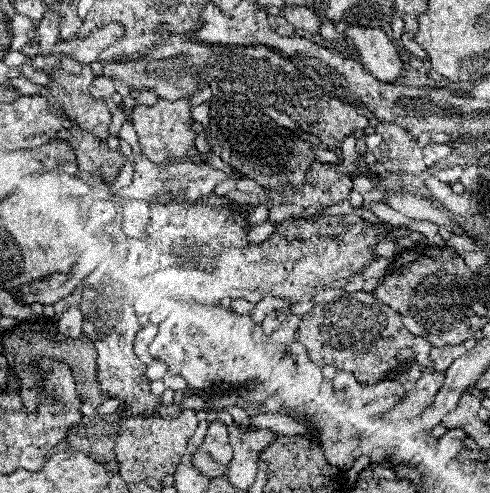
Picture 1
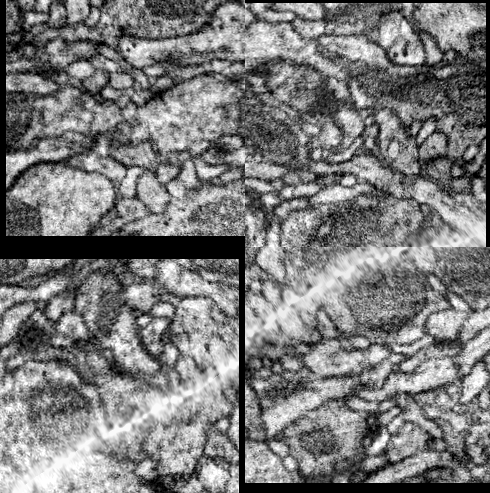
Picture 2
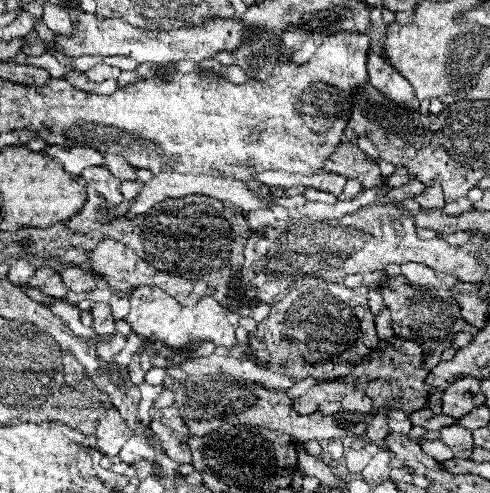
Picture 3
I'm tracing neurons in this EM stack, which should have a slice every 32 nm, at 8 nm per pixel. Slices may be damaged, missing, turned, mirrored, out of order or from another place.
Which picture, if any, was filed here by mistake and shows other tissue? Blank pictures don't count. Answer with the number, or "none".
none

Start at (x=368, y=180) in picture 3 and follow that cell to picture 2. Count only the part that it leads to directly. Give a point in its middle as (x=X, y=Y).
(x=353, y=124)

